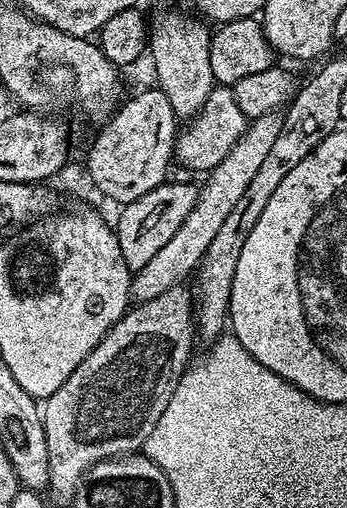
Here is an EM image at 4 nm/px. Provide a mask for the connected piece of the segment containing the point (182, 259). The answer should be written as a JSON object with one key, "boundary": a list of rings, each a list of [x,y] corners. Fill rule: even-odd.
{"boundary":[[[272,111],[252,120],[246,126],[243,137],[235,141],[235,149],[231,149],[231,153],[227,153],[227,157],[223,157],[223,161],[204,176],[205,184],[200,184],[195,205],[191,213],[187,213],[187,221],[183,221],[175,237],[171,237],[171,241],[167,241],[167,245],[163,245],[163,249],[159,249],[159,253],[155,253],[155,257],[151,257],[151,261],[132,276],[129,293],[137,303],[146,303],[167,293],[167,289],[182,284],[192,271],[194,274],[200,268],[201,259],[215,238],[215,232],[231,214],[231,208],[239,202],[239,197],[243,197],[255,173],[259,173],[259,165],[263,165],[267,153],[271,153],[271,145],[275,145],[275,137],[279,137],[284,120],[281,111]]]}

